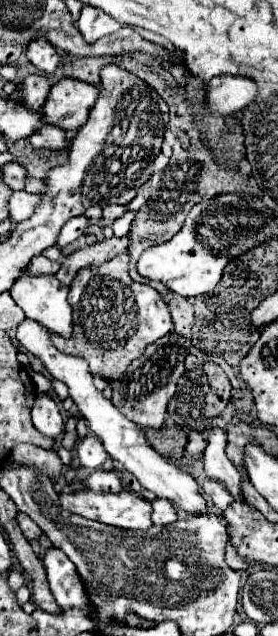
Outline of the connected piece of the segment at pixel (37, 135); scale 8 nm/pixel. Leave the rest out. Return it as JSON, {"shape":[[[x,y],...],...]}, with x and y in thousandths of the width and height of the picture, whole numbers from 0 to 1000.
{"shape":[[[165,201],[165,208],[122,208],[122,214],[108,214],[101,223],[122,233],[223,236],[230,226],[237,226],[237,217],[230,217],[230,204],[223,201]]]}

